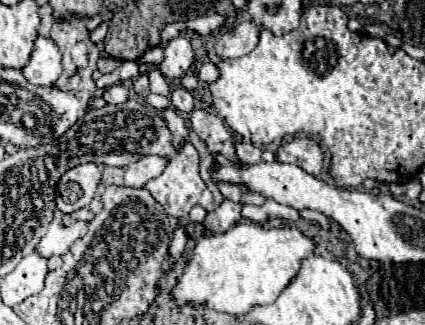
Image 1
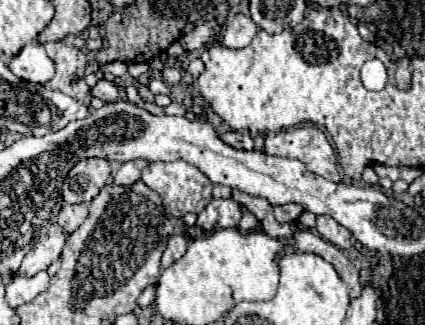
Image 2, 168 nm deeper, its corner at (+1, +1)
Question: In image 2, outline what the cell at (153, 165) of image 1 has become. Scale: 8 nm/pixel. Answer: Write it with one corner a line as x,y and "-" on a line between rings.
138,160
124,162
122,168
118,170
118,174
114,176
114,184
118,184
118,186
132,186
134,182
140,180
140,174
142,174
142,170
146,166
148,166
148,162
138,162

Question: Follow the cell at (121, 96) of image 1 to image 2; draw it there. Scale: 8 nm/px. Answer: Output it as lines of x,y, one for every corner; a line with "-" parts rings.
98,80
98,84
90,92
92,92
92,96
96,96
96,98
100,98
104,102
116,102
118,100
116,84
106,82
106,80

